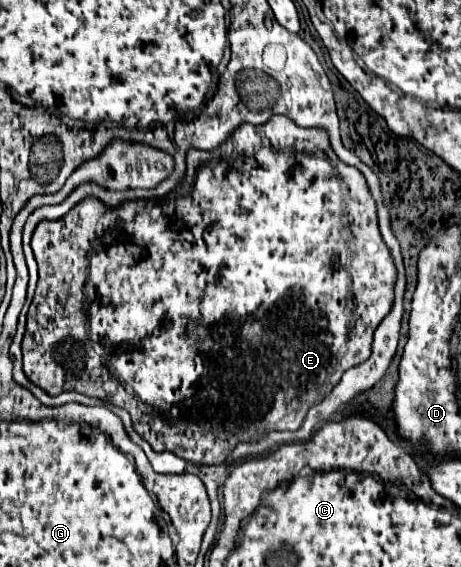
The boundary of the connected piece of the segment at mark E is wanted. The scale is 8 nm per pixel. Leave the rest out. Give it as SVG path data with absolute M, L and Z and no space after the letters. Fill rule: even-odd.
M274 115L264 125L248 125L248 123L246 127L240 125L234 133L230 133L226 143L222 143L218 149L212 151L190 149L186 159L194 167L196 175L192 189L184 195L174 193L166 199L150 201L154 205L138 213L132 221L122 221L120 217L116 219L112 215L112 209L108 209L98 199L84 199L82 203L72 207L62 219L40 221L32 235L32 251L38 261L40 279L28 311L28 325L22 341L26 377L52 397L60 395L62 391L78 391L88 397L98 397L102 401L110 401L118 407L124 407L132 415L134 429L150 443L150 447L156 453L170 451L198 465L220 465L226 461L226 457L238 443L260 441L270 431L286 431L286 429L296 431L298 427L302 427L308 409L330 395L330 391L340 381L345 370L370 357L374 329L390 313L394 305L394 283L396 283L394 259L380 235L376 201L372 199L370 189L366 187L366 179L358 171L346 177L346 187L350 187L350 203L346 203L342 189L344 181L338 175L336 167L330 163L330 159L322 155L322 151L330 155L330 159L338 159L330 147L328 133L324 129L316 127L302 129L286 115ZM266 141L272 147L262 147ZM282 147L298 147L298 151L294 149L288 151ZM348 215L350 215L350 227L346 227Z

